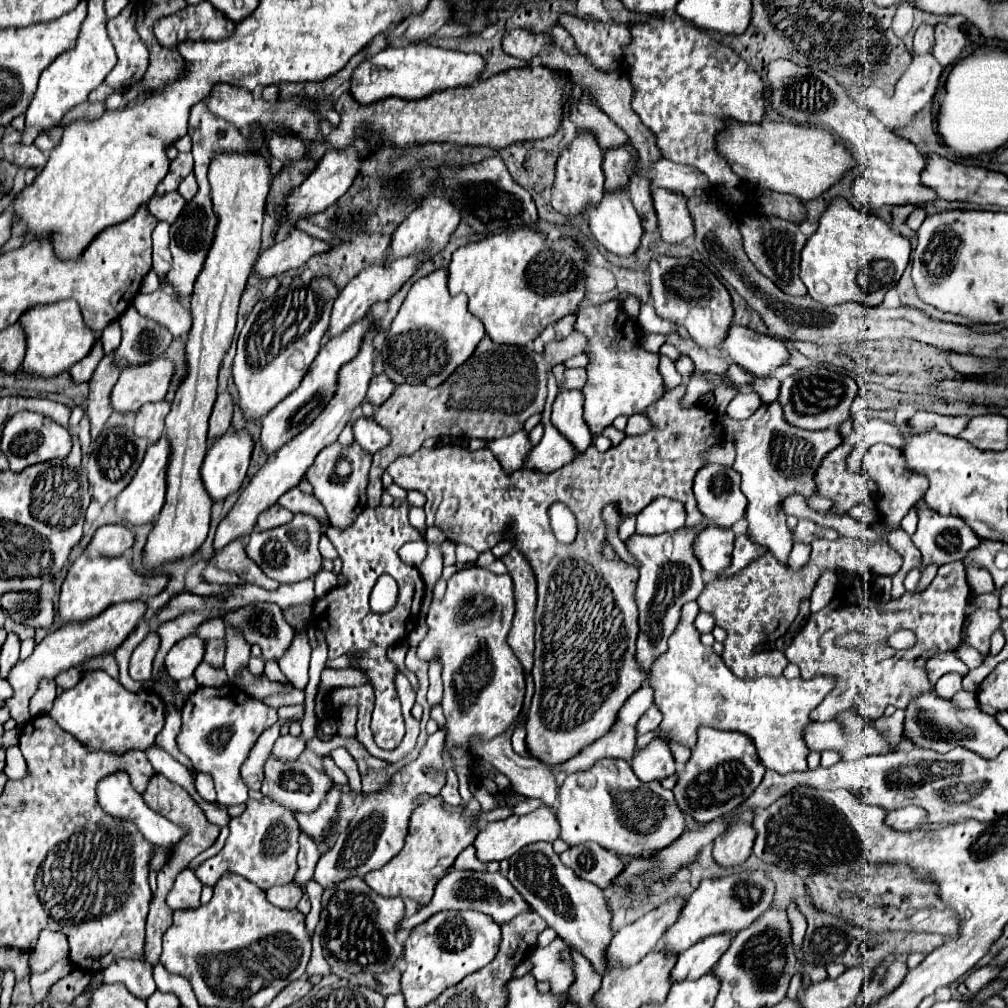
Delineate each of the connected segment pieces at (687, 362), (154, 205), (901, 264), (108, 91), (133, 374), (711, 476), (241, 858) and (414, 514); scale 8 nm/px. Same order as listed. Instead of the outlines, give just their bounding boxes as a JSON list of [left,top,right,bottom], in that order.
[[675,356,695,382],[149,192,185,224],[801,198,909,308],[89,84,117,102],[111,358,175,412],[695,464,747,528],[195,796,301,890],[409,508,427,540]]

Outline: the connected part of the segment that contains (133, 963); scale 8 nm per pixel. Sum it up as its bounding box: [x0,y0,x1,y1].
[101,958,157,1000]

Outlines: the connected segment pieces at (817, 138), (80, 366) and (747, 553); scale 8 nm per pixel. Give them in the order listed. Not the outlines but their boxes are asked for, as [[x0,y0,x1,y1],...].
[[717,122,857,202],[69,342,103,384],[717,536,767,578]]

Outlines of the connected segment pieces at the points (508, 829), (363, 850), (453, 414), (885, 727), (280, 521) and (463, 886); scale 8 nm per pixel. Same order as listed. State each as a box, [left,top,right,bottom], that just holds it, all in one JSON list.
[[473,808,559,862],[313,730,447,888],[367,332,585,508],[875,710,903,750],[257,504,293,530],[397,870,529,930]]

